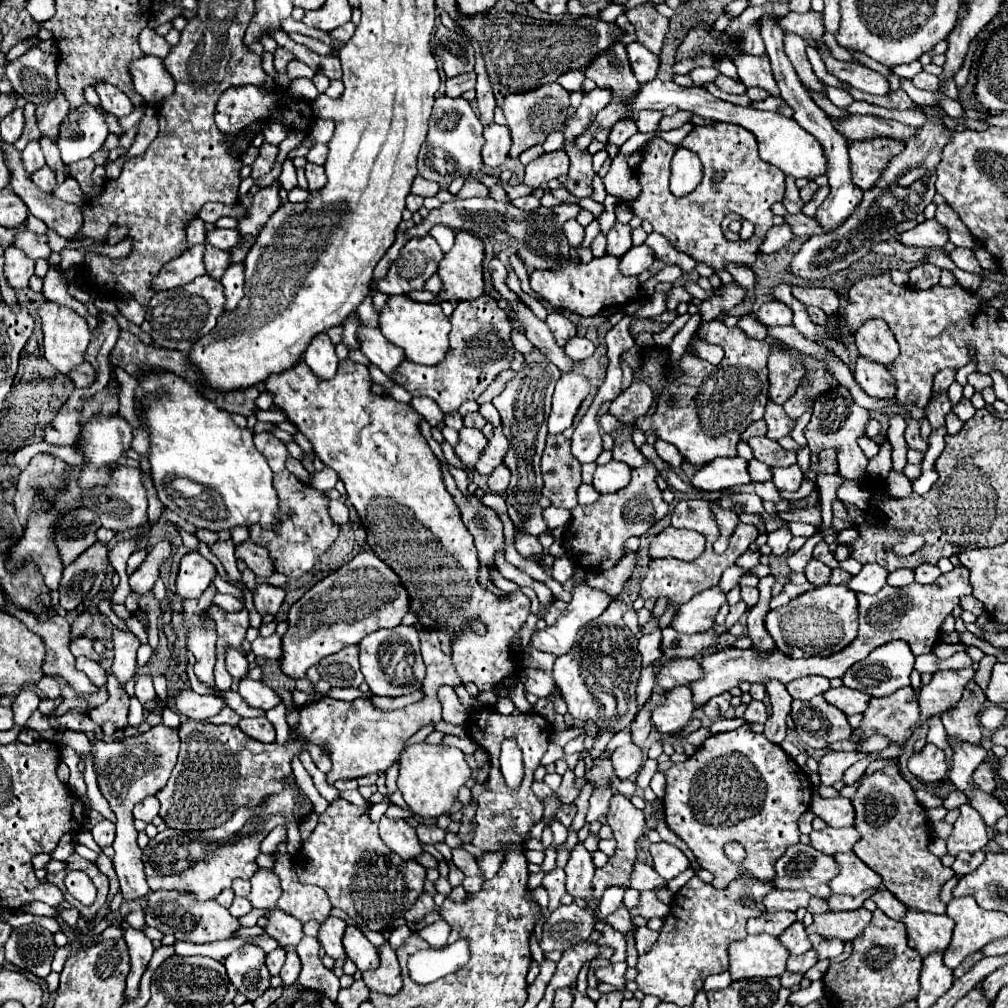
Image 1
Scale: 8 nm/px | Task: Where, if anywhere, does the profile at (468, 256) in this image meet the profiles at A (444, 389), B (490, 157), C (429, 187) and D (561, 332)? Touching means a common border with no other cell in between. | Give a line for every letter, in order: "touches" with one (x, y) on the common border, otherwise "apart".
A: touches (469, 300)
B: apart
C: apart
D: apart

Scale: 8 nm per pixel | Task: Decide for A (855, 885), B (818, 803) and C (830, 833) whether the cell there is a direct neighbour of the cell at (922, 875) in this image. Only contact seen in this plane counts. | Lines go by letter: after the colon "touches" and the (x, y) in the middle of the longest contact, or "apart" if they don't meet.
A: touches (869, 867)
B: touches (854, 812)
C: touches (858, 838)

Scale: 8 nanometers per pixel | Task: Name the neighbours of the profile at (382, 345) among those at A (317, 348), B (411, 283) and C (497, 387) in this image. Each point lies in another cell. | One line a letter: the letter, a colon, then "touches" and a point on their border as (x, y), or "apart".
A: apart
B: apart
C: apart

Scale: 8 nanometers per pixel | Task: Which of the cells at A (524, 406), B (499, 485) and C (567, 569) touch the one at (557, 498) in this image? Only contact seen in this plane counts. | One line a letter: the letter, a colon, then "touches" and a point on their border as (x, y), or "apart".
A: touches (539, 465)
B: apart
C: apart

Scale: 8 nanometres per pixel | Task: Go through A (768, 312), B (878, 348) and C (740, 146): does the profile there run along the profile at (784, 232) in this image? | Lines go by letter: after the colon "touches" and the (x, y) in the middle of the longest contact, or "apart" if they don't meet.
A: apart
B: apart
C: touches (764, 238)

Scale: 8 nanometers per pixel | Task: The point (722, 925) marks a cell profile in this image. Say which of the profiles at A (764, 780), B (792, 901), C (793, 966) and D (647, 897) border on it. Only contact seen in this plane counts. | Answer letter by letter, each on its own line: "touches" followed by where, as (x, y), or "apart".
A: touches (737, 877)
B: touches (763, 897)
C: apart
D: touches (667, 912)

